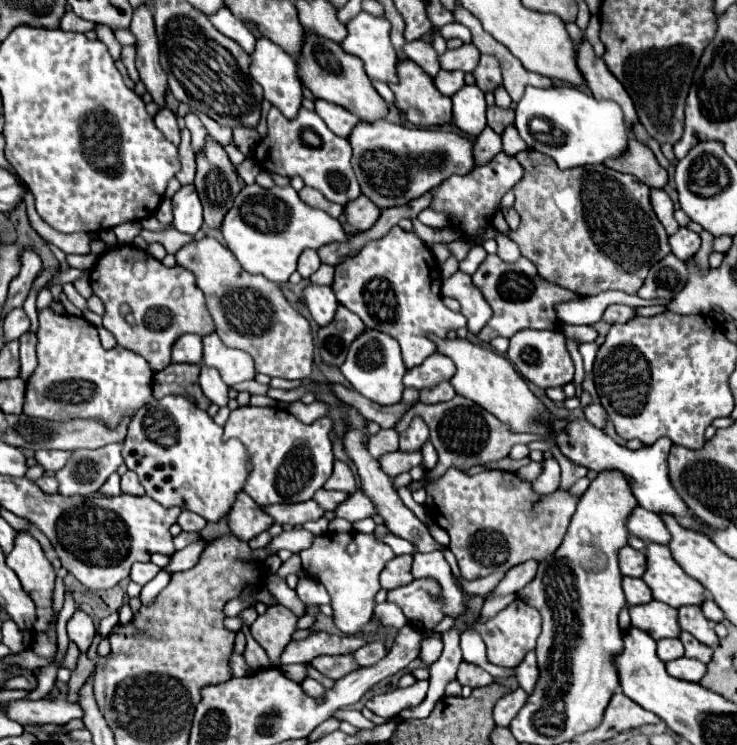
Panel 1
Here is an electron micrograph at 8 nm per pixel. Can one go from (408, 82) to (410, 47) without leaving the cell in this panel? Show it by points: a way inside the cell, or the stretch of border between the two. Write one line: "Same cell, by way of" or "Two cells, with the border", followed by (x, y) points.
Two cells, with the border (408, 59), (416, 62), (434, 79)

